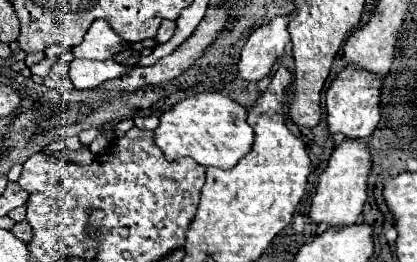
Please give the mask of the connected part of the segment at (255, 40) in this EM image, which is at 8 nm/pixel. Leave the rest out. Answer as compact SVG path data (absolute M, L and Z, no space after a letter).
M290 16L274 18L270 24L260 26L248 38L240 54L240 76L244 80L262 80L270 74L274 62L284 54L290 34L288 34Z

